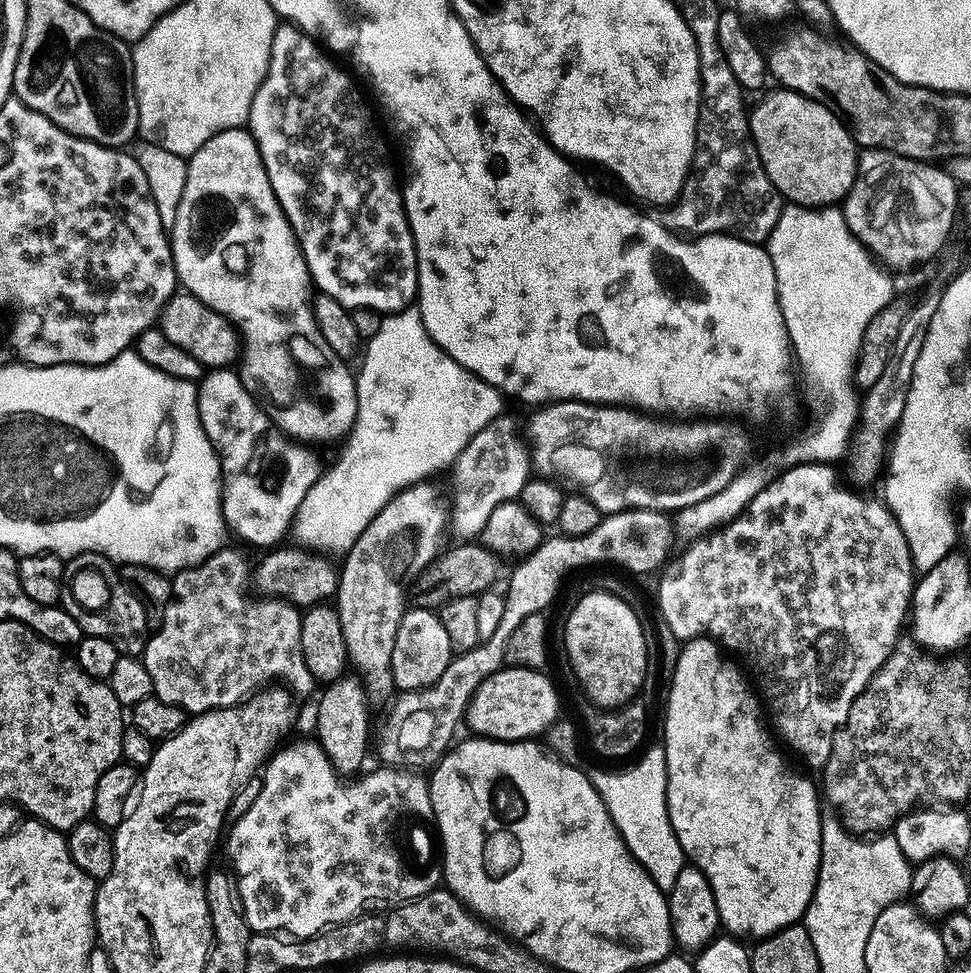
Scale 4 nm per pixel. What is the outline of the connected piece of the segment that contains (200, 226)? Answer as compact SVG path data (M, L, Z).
M231 128L225 132L219 132L214 138L206 141L187 161L188 177L185 180L185 188L182 190L181 201L174 217L174 224L170 229L170 243L172 257L176 267L176 279L179 287L191 296L210 306L218 314L228 317L233 325L238 326L238 340L242 345L242 355L239 357L238 375L248 386L249 392L257 397L266 409L273 425L281 433L295 438L300 442L312 442L308 440L332 440L335 436L343 437L356 423L356 378L353 369L348 369L345 361L325 342L322 330L316 321L314 311L314 285L312 275L308 273L308 267L304 261L304 255L300 244L296 241L294 230L270 186L270 178L266 174L266 166L262 162L262 154L256 145L256 139L251 132L244 128Z

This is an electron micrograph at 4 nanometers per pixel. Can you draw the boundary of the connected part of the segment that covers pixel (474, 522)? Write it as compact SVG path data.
M501 414L490 421L458 454L450 469L452 475L452 508L450 504L450 528L464 542L479 537L486 526L486 518L494 514L499 504L516 500L522 486L530 479L530 452L525 441L516 433L516 424Z

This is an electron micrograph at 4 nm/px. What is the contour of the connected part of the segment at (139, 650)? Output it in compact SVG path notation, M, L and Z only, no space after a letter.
M83 552L81 556L72 556L64 566L64 585L60 587L60 604L68 611L70 618L78 622L78 626L87 629L88 608L76 601L76 584L101 584L104 587L104 605L92 616L95 635L114 642L121 656L143 657L144 648L148 644L150 629L146 622L146 614L142 610L142 602L134 598L134 594L120 579L117 565L97 552Z

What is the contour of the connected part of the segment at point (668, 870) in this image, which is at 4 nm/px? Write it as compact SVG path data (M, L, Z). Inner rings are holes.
M656 746L656 748L650 749L637 764L632 764L629 768L622 769L621 772L607 772L604 768L589 767L587 773L588 780L598 790L598 794L602 798L614 826L622 834L630 854L634 854L634 858L650 874L650 878L654 878L654 882L660 889L672 888L674 882L678 882L678 874L682 874L682 870L686 866L686 857L668 817L668 799L666 798L668 771L663 747Z

